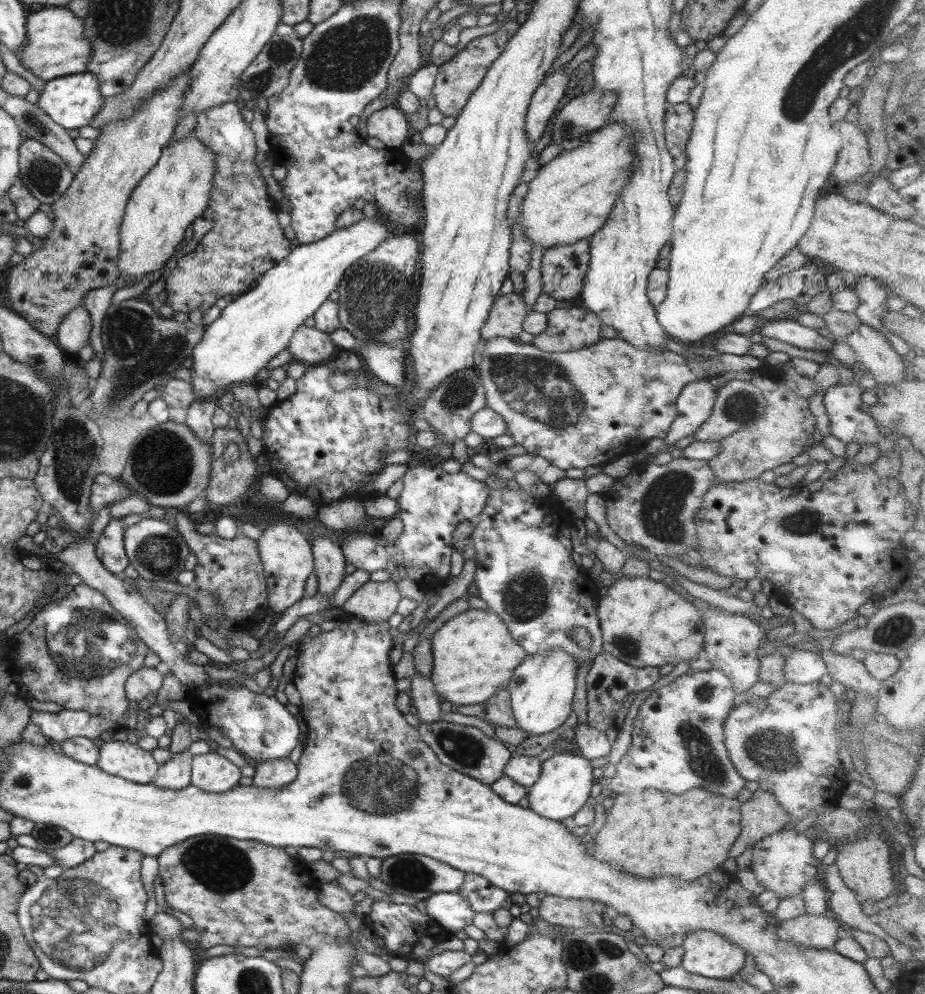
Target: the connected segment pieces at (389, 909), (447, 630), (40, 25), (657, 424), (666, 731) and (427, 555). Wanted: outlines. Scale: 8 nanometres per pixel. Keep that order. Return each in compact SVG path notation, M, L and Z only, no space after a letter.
M375 900L371 905L371 912L364 917L365 927L370 928L374 933L380 935L385 945L383 946L390 952L390 956L403 958L406 960L416 960L424 963L425 970L430 970L442 978L447 978L472 961L472 956L465 952L447 951L435 956L431 955L432 949L444 942L452 933L439 927L427 915L416 909L414 905L396 904L386 900Z
M470 608L452 617L430 638L433 648L433 672L430 679L438 696L452 705L485 704L498 691L507 690L514 670L528 656L522 645L512 638L510 629L502 617L490 608Z
M47 7L34 10L27 15L27 45L22 50L16 50L16 56L21 60L21 63L31 70L39 79L49 81L53 78L65 77L71 74L82 74L88 71L88 65L93 55L93 44L85 35L85 20L75 15L66 7Z
M497 337L488 340L482 346L482 359L477 360L476 370L482 379L486 393L486 407L491 408L504 419L507 431L505 434L514 439L514 444L524 446L527 452L534 456L545 458L550 464L567 471L571 468L588 468L588 466L598 466L604 462L610 462L618 455L632 455L642 450L651 438L663 438L668 436L671 424L677 417L677 398L680 391L689 382L706 379L706 372L718 376L728 371L750 371L760 368L766 364L765 359L757 358L752 355L736 356L735 354L720 354L718 357L708 356L709 361L690 361L682 355L672 351L664 350L640 350L634 346L628 345L626 341L620 338L602 339L593 346L585 347L580 350L562 351L558 353L547 353L531 344L524 344L519 339L508 339Z
M688 671L668 686L652 691L640 706L633 723L632 744L616 765L616 774L605 783L614 795L656 788L682 794L692 788L737 798L746 779L732 765L724 744L724 724L734 708L736 690L722 672Z
M425 465L408 468L404 474L403 482L402 491L397 498L399 511L396 516L402 520L404 531L398 539L388 543L380 533L348 531L344 533L344 545L341 549L347 562L357 566L358 571L367 570L371 573L376 570L387 570L392 574L390 581L394 581L396 584L402 578L408 577L415 580L416 584L423 590L435 590L450 576L450 557L457 524L465 520L475 521L485 507L492 490L485 482L478 482L462 471L457 474L448 474L442 468L432 468L432 466Z

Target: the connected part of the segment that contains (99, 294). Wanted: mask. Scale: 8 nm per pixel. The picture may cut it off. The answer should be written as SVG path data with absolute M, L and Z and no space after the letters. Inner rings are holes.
M117 285L105 286L104 288L95 288L94 290L88 290L86 294L83 296L83 306L85 309L91 314L91 334L90 334L90 343L95 352L99 352L102 356L103 363L103 354L104 354L104 346L102 345L101 340L101 326L102 321L104 320L105 314L107 313L108 307L111 305L112 296L114 296L115 291L117 290Z

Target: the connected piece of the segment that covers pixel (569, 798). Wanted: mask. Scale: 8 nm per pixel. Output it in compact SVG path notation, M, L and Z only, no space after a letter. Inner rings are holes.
M556 750L554 756L548 758L541 764L539 779L528 788L529 809L536 812L542 818L552 821L562 821L573 818L590 796L590 788L597 781L592 775L592 765L587 758L578 753L562 754Z

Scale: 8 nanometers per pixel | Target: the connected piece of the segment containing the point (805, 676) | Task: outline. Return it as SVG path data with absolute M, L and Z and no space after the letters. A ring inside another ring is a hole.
M795 650L786 652L784 676L786 682L810 684L827 674L827 666L818 652Z

